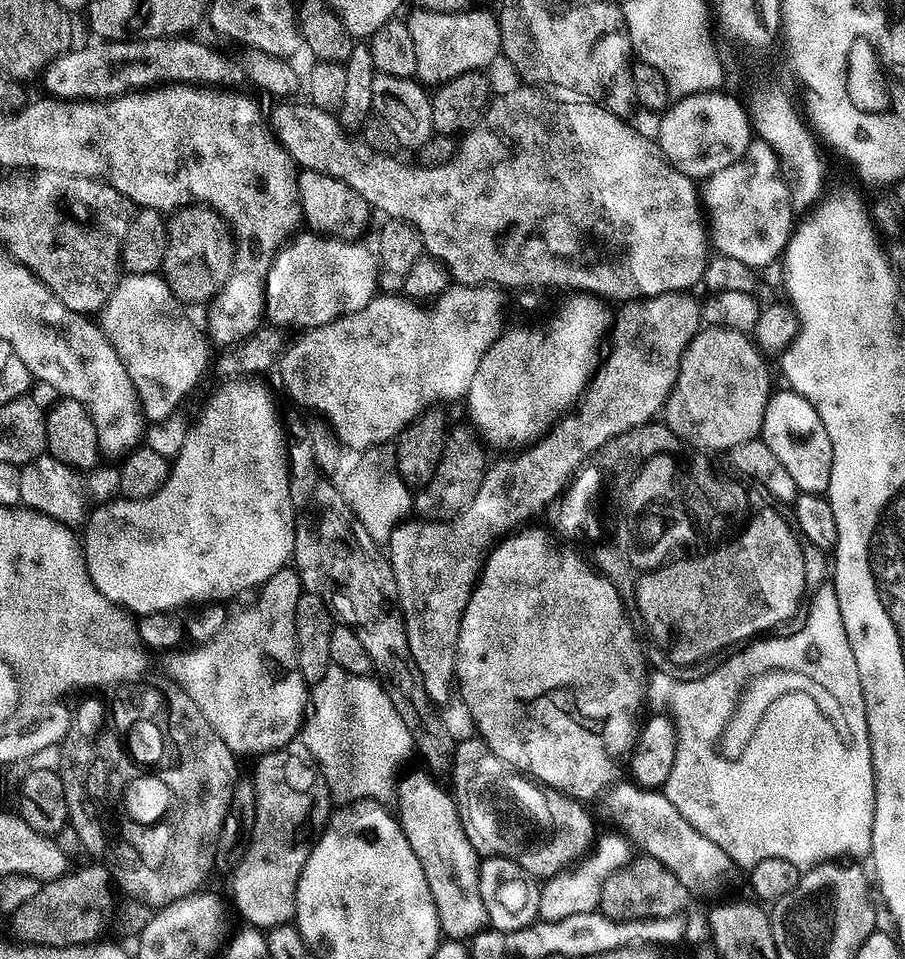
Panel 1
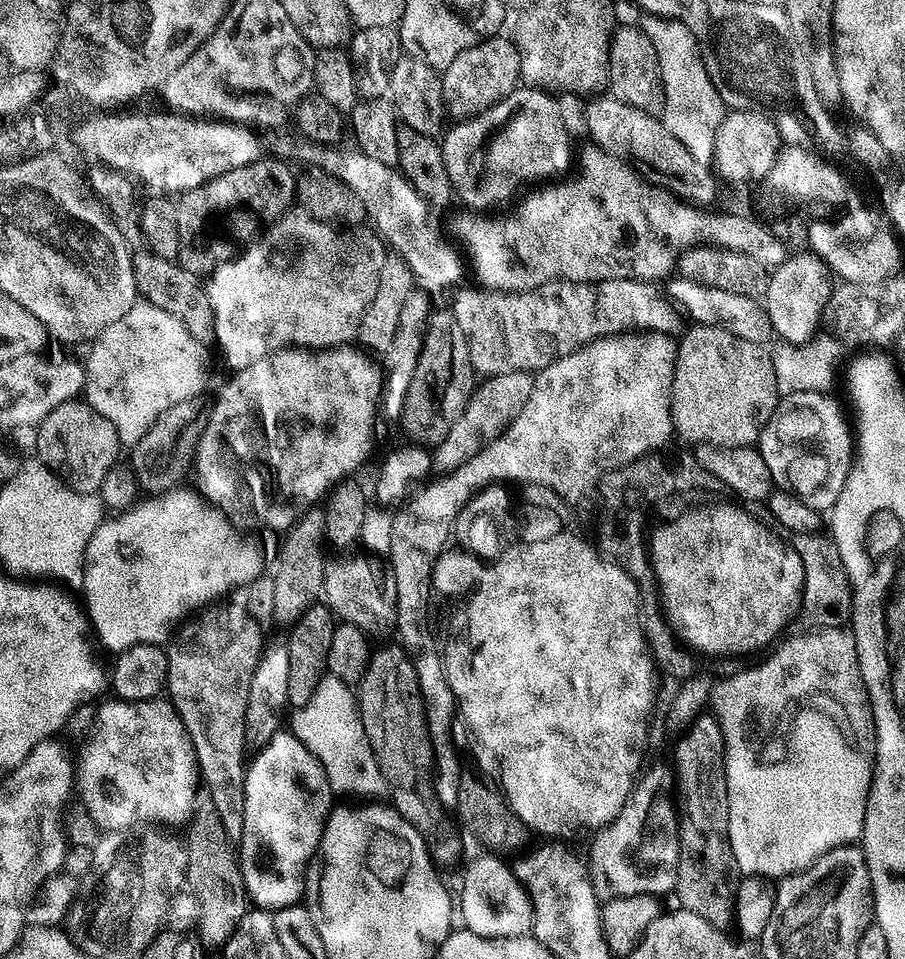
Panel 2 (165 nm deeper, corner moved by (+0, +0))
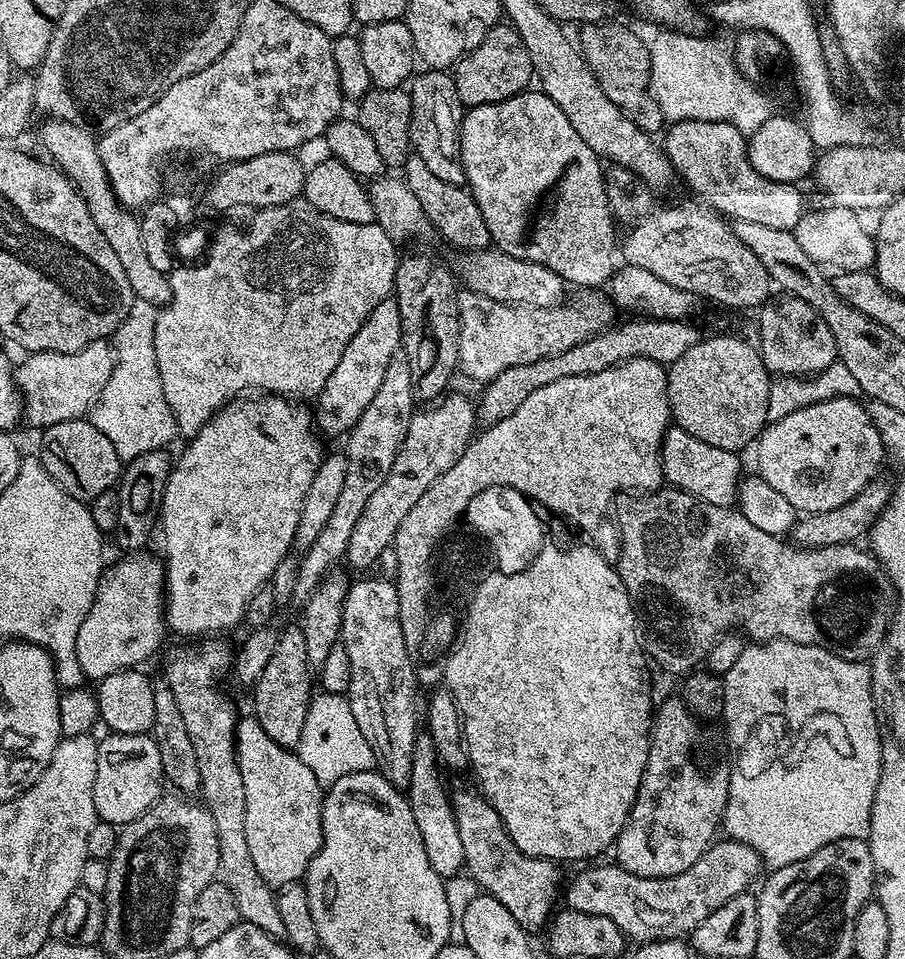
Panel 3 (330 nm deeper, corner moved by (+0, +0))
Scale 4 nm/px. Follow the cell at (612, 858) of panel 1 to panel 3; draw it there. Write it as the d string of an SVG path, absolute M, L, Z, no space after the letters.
M683 699L668 700L664 705L655 709L650 735L648 737L648 757L646 758L646 770L642 774L642 782L640 789L636 795L636 801L632 807L631 814L628 815L628 821L625 822L623 830L620 832L620 837L614 841L614 856L615 863L621 868L625 868L630 874L638 874L642 878L666 878L674 874L682 874L682 870L690 870L690 866L694 866L694 862L698 862L698 858L702 858L702 854L707 848L717 839L718 829L721 827L724 811L726 810L726 802L730 798L730 770L729 757L722 754L719 756L710 745L704 741L705 725L693 714L684 703Z

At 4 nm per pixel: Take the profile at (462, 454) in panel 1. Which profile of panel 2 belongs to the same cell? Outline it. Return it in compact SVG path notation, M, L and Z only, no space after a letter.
M511 372L481 379L472 389L466 410L462 410L462 414L458 414L458 422L450 426L450 434L446 434L446 438L435 445L432 452L432 472L445 474L458 470L462 462L474 458L474 454L481 452L484 445L501 436L512 425L514 418L522 414L522 406L526 406L526 398L530 398L532 381L533 377L527 372Z

